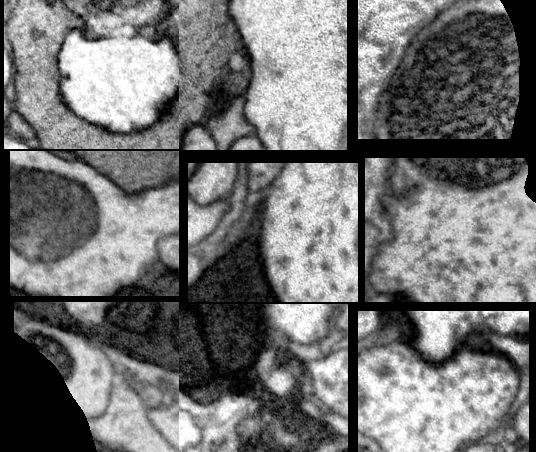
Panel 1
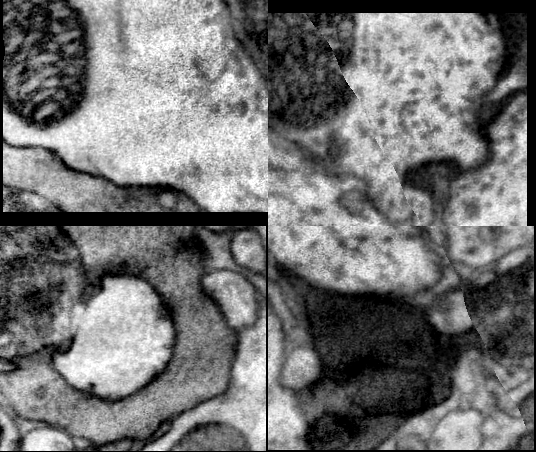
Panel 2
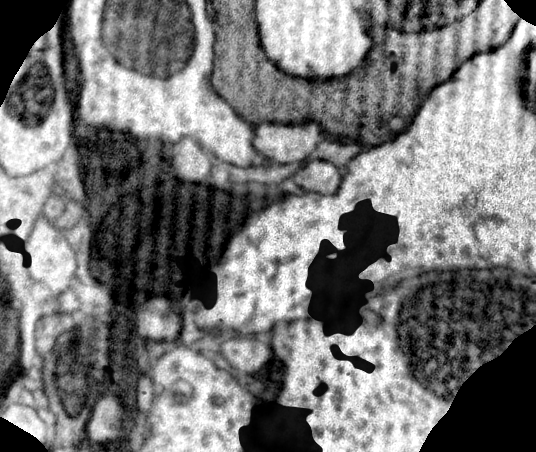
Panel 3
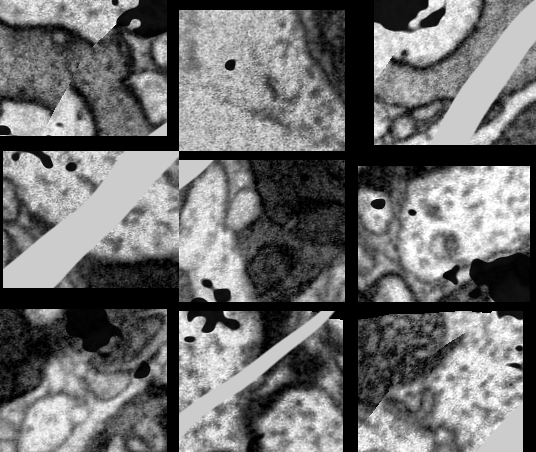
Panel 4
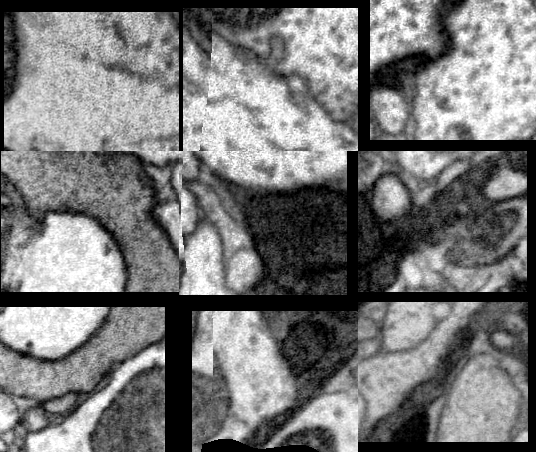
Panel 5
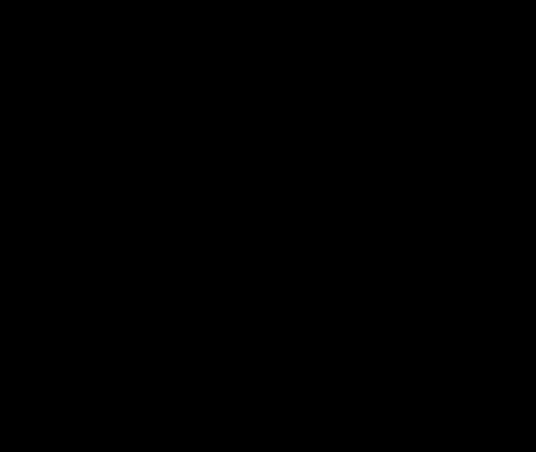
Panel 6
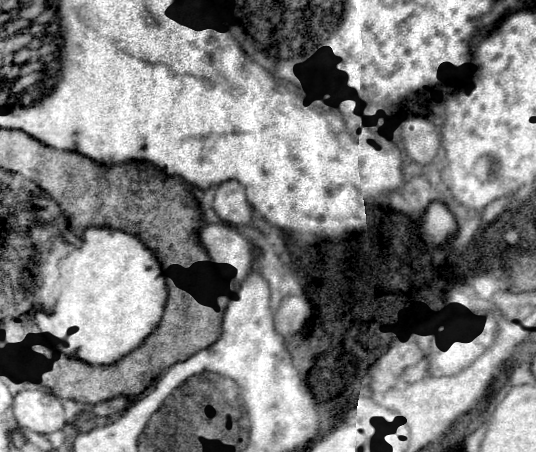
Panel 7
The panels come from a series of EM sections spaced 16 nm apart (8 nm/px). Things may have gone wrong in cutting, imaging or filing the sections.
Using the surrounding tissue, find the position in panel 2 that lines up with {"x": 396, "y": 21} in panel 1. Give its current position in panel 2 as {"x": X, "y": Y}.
{"x": 212, "y": 44}

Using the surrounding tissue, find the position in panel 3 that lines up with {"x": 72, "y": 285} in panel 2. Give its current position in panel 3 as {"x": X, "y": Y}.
{"x": 381, "y": 9}

